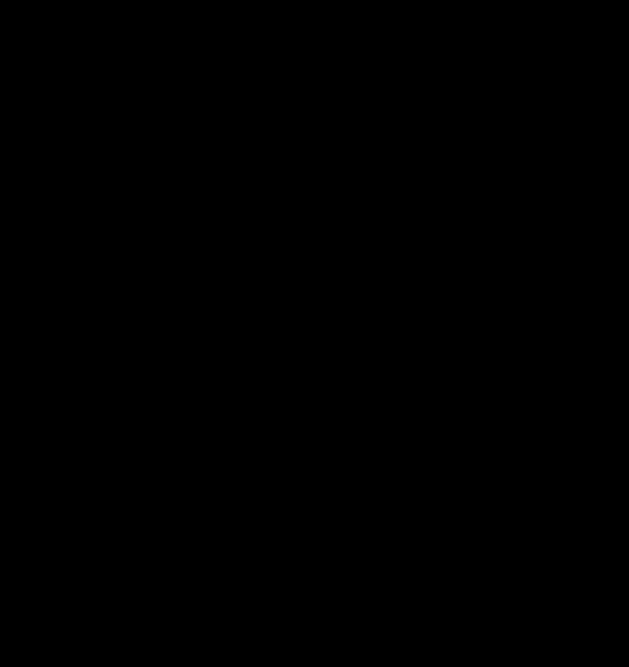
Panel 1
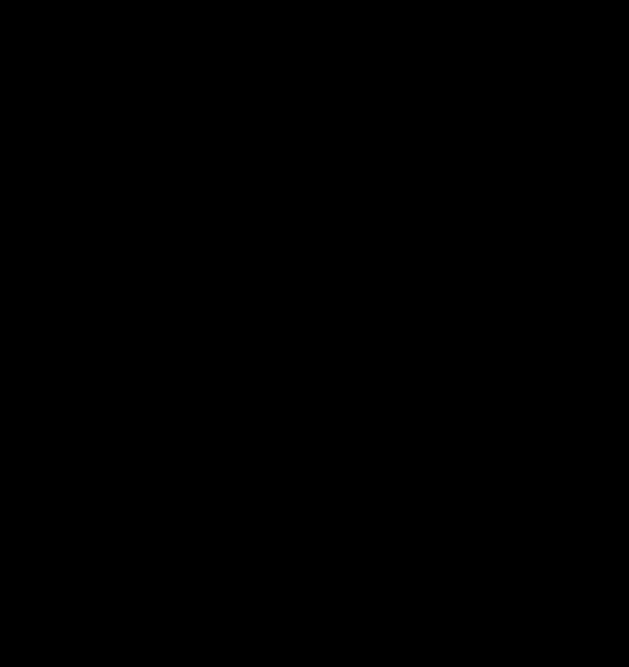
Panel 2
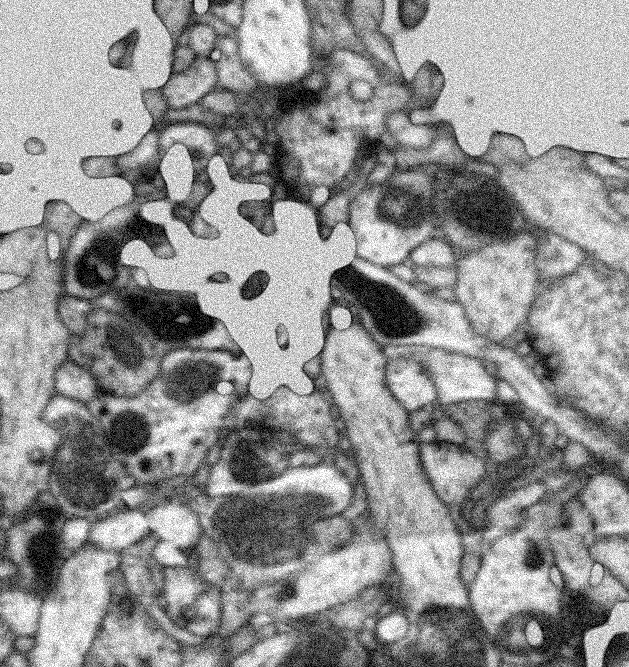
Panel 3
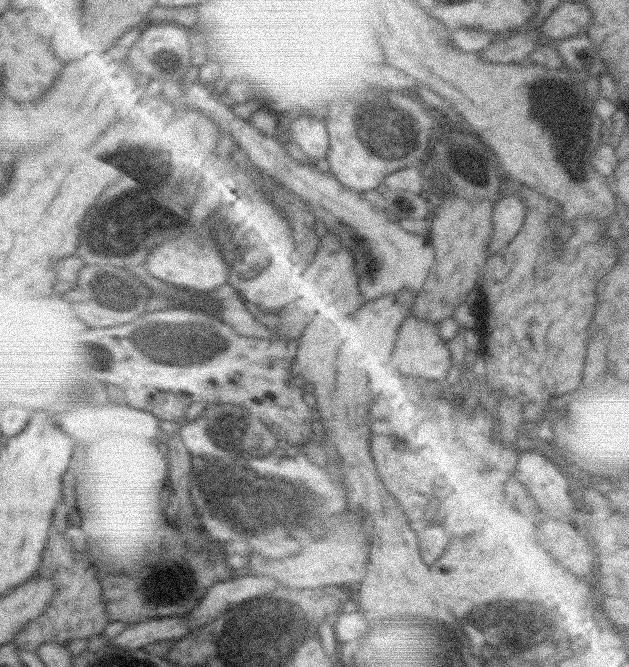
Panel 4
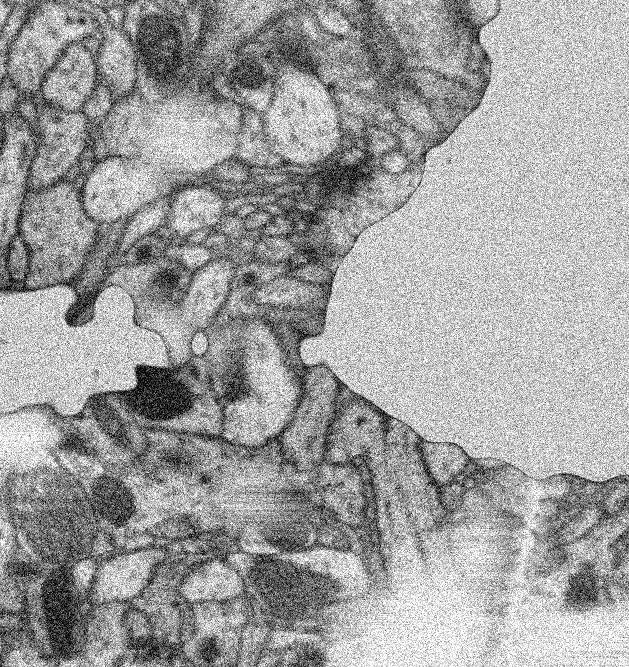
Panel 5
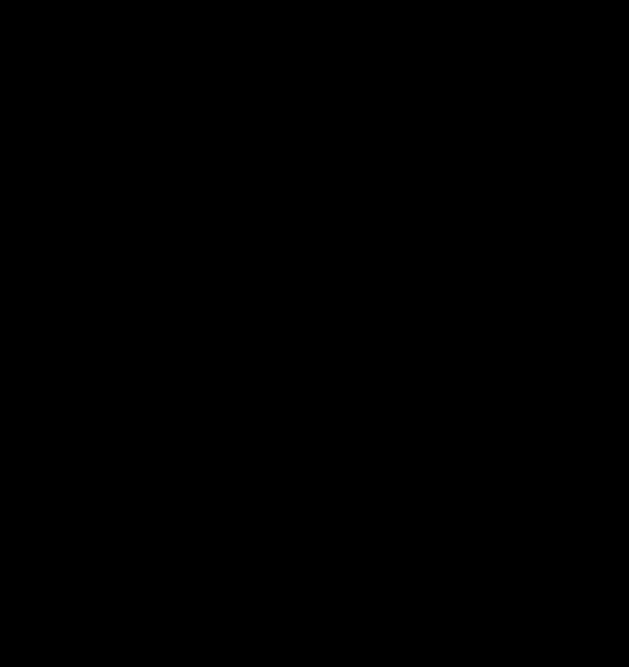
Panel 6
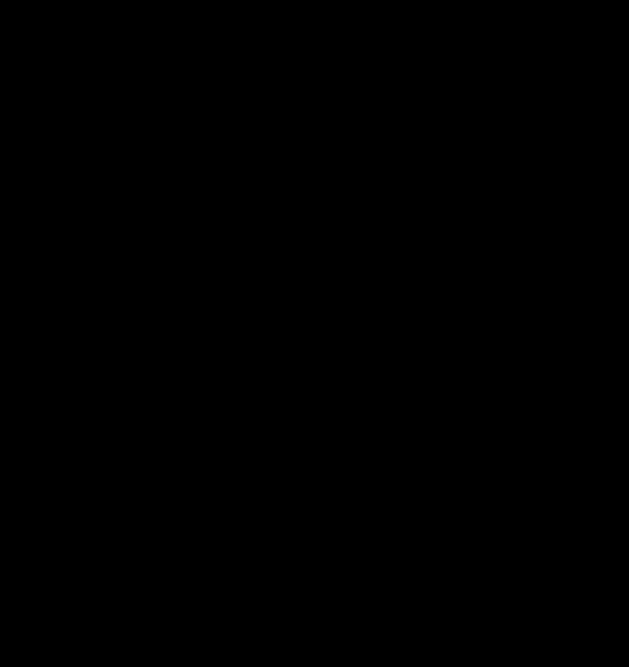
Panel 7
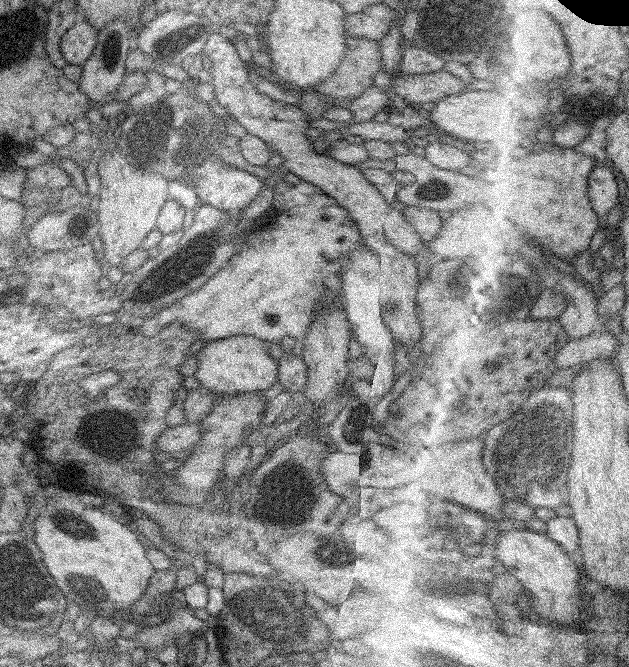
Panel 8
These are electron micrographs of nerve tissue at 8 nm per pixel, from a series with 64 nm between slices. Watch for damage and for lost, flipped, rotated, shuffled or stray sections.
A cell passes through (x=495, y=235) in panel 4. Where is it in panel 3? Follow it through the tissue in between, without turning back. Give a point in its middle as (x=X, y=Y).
(x=555, y=258)

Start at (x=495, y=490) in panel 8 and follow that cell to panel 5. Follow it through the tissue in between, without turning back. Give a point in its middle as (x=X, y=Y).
(x=150, y=509)

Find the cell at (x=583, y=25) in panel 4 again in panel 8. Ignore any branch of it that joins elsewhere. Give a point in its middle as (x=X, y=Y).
(x=80, y=41)

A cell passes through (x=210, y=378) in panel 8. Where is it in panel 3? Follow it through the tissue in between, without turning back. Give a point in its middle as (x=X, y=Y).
(x=410, y=386)

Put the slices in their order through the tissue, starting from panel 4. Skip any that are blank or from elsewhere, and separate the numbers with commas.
4, 3, 5, 8

